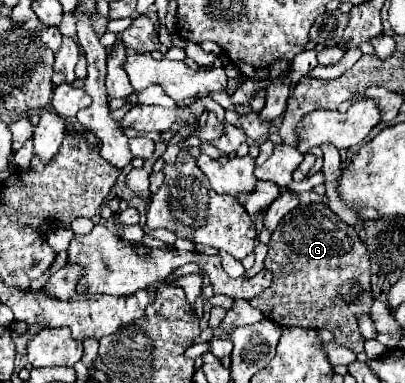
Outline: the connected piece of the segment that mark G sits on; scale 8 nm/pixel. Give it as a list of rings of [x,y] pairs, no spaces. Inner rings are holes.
[[[302,203],[282,217],[272,239],[268,241],[268,255],[264,267],[272,271],[274,281],[270,289],[250,301],[252,307],[260,309],[266,319],[278,323],[280,327],[310,327],[328,329],[338,345],[348,347],[354,353],[364,351],[364,339],[358,331],[358,315],[370,313],[372,293],[370,293],[370,255],[366,243],[358,237],[356,229],[344,223],[332,209],[322,203]]]

